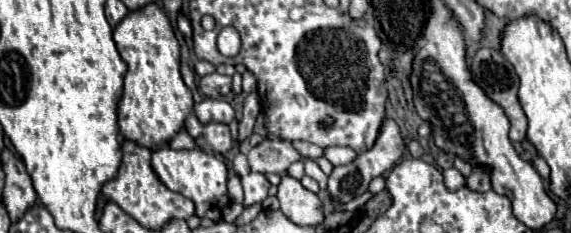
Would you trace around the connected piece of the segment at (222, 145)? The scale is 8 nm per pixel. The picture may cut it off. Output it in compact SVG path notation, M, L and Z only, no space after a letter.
M207 123L203 127L201 137L207 141L207 145L215 153L227 153L233 145L233 137L231 137L229 127L225 123Z

